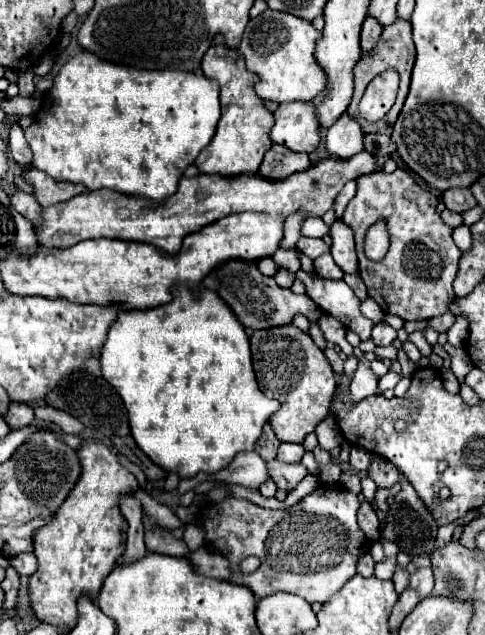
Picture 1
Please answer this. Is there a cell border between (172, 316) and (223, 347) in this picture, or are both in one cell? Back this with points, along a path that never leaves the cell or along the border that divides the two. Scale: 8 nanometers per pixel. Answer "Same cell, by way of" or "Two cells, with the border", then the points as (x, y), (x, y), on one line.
Same cell, by way of (218, 348)

